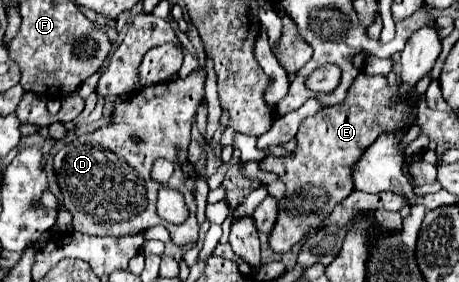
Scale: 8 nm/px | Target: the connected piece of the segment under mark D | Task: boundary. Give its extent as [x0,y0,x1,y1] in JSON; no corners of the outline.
[53,67,207,245]

